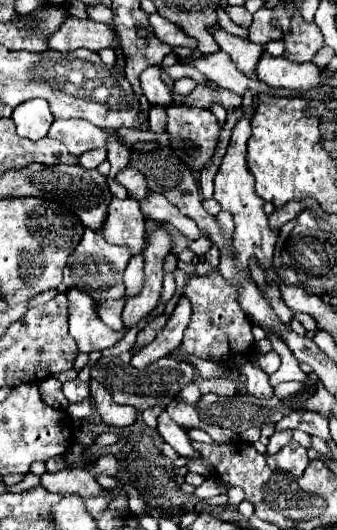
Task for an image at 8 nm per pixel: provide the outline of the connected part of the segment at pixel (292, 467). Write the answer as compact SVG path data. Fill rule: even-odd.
M291 441L291 443L285 445L279 453L267 455L267 463L269 463L269 467L273 467L275 471L287 471L287 473L299 477L299 475L303 475L303 471L305 471L307 465L309 465L307 449L301 447L301 445L295 443L295 441Z

